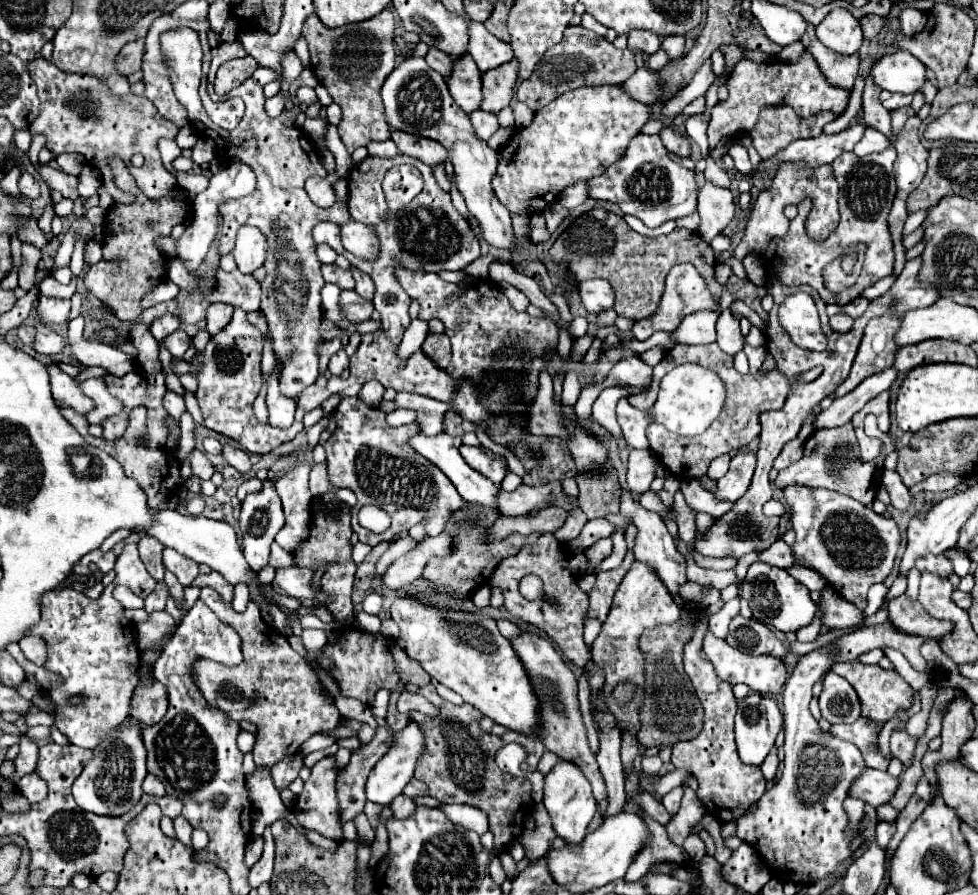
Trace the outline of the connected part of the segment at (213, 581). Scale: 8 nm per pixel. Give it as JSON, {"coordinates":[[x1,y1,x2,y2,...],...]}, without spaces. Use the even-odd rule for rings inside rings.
{"coordinates":[[212,571,210,575,200,575,200,577,194,581,194,585,198,585,198,587,212,587,212,589,224,599,224,603,232,603,234,587,230,587,230,585,226,583,226,579,222,579,222,575,218,575,216,571]]}

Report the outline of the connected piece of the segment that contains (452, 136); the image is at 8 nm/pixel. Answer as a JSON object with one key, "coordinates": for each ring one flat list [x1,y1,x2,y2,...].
{"coordinates":[[412,57,404,59,384,81,382,85,382,103,386,113,386,123,390,129,404,131,416,137,434,139,444,145,450,153,450,161,454,165,454,185,462,193,470,215,478,221,484,241,496,249,516,251,516,237,512,229,512,215,498,203,490,181,494,177,498,165,498,153,492,151,484,139,480,139,464,111,454,103,448,93,448,85,434,69,428,67,426,59]]}

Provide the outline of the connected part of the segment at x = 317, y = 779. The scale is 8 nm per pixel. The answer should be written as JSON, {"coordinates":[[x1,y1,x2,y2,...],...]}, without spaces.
{"coordinates":[[334,757,322,759,312,767,310,779,304,783,304,791,296,797,294,815,300,825,312,829,328,839,344,841,338,797,334,791,336,767]]}

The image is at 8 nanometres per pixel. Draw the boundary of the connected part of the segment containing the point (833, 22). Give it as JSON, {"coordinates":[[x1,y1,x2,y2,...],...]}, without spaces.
{"coordinates":[[834,9,816,27,816,37,828,49,840,55,854,55,862,45,860,23,846,9]]}

